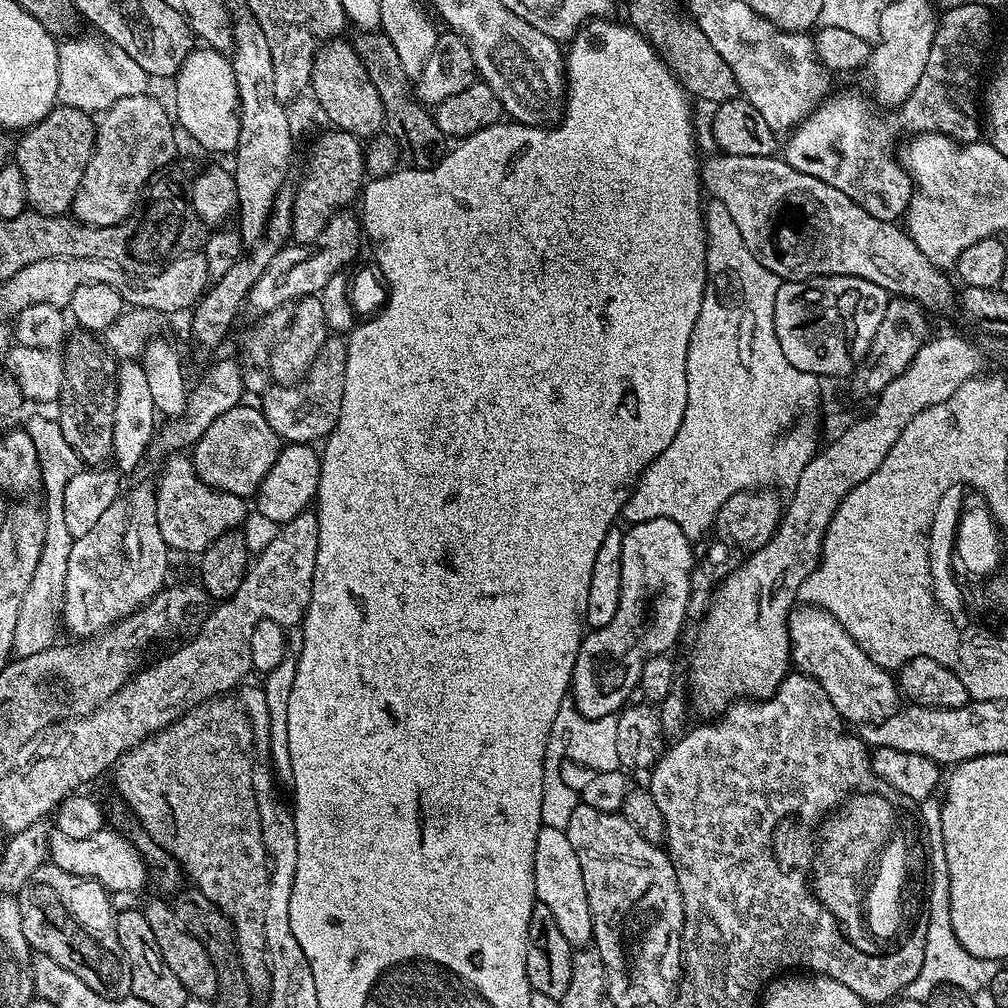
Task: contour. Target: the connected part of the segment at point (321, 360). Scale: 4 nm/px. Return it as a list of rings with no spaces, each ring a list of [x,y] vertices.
[[[340,334],[329,335],[328,341],[318,350],[308,371],[296,383],[273,383],[272,388],[265,390],[262,411],[266,422],[270,422],[273,430],[280,435],[281,441],[290,444],[312,444],[323,441],[331,434],[342,410],[347,353],[347,339]]]

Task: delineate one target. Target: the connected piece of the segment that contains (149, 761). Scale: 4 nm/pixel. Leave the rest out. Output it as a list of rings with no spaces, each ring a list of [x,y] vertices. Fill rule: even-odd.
[[[228,694],[214,696],[209,700],[200,703],[193,703],[187,709],[188,712],[184,717],[182,715],[176,718],[168,725],[167,728],[160,732],[153,733],[147,739],[141,741],[140,744],[127,750],[113,767],[114,784],[120,792],[123,800],[130,806],[131,810],[136,812],[136,816],[140,819],[140,824],[152,836],[157,836],[166,847],[172,848],[172,852],[178,859],[184,863],[183,871],[192,875],[192,880],[197,884],[197,888],[201,895],[216,902],[216,905],[222,910],[224,917],[232,924],[232,932],[236,936],[236,945],[238,946],[238,958],[242,962],[242,970],[246,974],[246,982],[248,989],[252,991],[253,997],[260,998],[267,993],[272,987],[272,972],[268,968],[268,952],[266,951],[266,898],[270,890],[270,861],[268,859],[268,851],[262,842],[262,826],[258,818],[258,806],[256,805],[256,791],[254,790],[254,763],[252,764],[252,756],[254,757],[254,741],[252,738],[252,723],[248,720],[248,713],[245,712],[243,703],[239,699],[233,698]],[[221,840],[227,840],[230,847],[222,848]]]

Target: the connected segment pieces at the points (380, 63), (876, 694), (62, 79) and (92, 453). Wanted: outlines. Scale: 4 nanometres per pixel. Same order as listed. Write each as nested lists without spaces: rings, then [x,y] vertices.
[[[360,30],[355,34],[356,37],[351,37],[351,46],[381,98],[383,123],[396,143],[399,159],[410,168],[433,168],[446,154],[446,137],[433,113],[416,99],[410,87],[410,77],[402,70],[402,62],[398,62],[398,53],[390,43],[390,38],[386,38],[386,34],[379,30]]]
[[[796,606],[788,616],[788,633],[792,643],[792,664],[801,673],[811,676],[826,690],[826,694],[839,710],[845,721],[853,720],[856,726],[880,724],[890,718],[901,707],[902,692],[893,673],[869,658],[854,642],[854,638],[834,617],[819,606]]]
[[[74,38],[58,46],[59,76],[57,101],[72,109],[80,109],[88,115],[102,114],[118,98],[133,97],[134,94],[146,94],[150,77],[142,66],[130,58],[121,47],[110,49],[101,39]]]
[[[84,330],[78,331],[76,337],[73,335],[67,341],[68,356],[63,357],[64,361],[64,381],[60,387],[60,398],[58,407],[58,419],[60,421],[60,429],[62,430],[62,438],[66,438],[66,442],[70,442],[70,446],[80,455],[81,461],[88,466],[103,465],[112,456],[113,446],[113,426],[114,426],[114,409],[117,405],[117,380],[116,374],[118,364],[115,357],[109,351],[103,349],[97,337],[93,333]]]

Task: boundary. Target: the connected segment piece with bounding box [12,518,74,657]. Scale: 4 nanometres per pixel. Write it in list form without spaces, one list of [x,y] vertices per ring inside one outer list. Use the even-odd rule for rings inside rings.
[[[47,518],[45,541],[42,542],[41,556],[34,569],[32,579],[26,588],[18,609],[18,618],[15,619],[12,651],[17,657],[36,654],[55,645],[56,624],[58,628],[58,594],[64,590],[67,572],[67,558],[70,556],[73,536],[66,530],[64,520]]]

